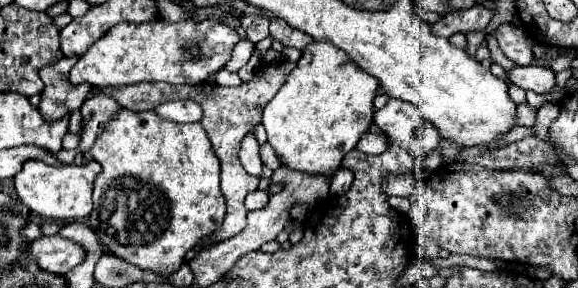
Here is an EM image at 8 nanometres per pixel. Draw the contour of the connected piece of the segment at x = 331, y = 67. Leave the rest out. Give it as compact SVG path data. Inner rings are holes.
M313 41L301 51L301 59L295 69L289 73L283 87L263 109L263 127L269 137L269 145L283 159L285 167L305 171L305 173L321 173L333 177L335 169L341 165L343 157L357 145L361 135L373 123L373 97L377 93L377 79L369 77L365 71L347 61L347 55L333 47L329 41Z

